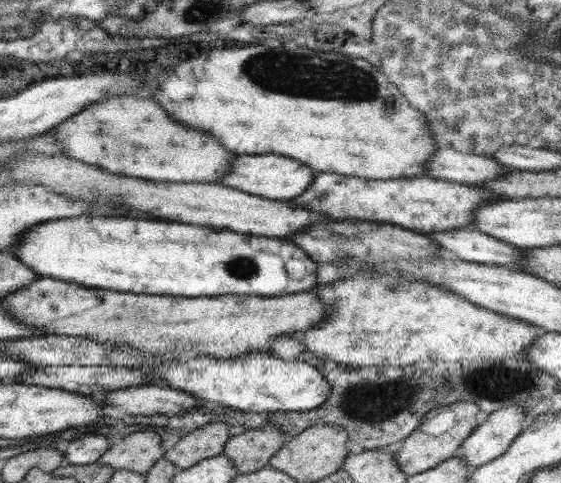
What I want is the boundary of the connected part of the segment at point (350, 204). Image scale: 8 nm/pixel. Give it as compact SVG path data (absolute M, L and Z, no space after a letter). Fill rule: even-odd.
M318 172L313 183L291 199L295 206L329 216L332 221L366 221L393 224L421 233L439 232L457 227L468 228L475 221L475 211L491 202L505 200L482 184L447 182L425 175L413 179L375 181L359 176Z

